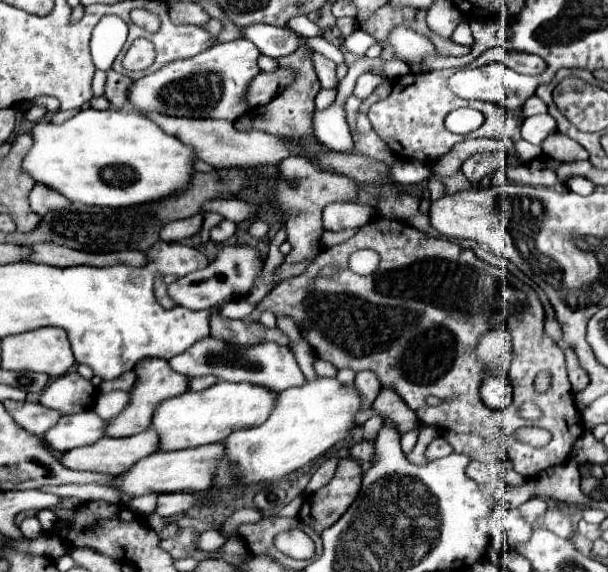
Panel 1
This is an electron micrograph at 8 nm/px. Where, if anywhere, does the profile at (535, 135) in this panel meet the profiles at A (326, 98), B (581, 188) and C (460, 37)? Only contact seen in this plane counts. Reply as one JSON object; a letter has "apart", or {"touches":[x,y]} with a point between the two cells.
{"A":"apart","B":"apart","C":"apart"}

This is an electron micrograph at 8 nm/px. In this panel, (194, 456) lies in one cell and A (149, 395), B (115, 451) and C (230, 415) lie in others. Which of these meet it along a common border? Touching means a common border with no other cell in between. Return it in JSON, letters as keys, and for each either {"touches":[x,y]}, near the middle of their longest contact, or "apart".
{"A":"apart","B":{"touches":[135,462]},"C":{"touches":[189,447]}}

